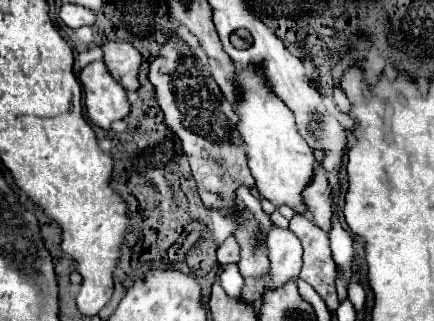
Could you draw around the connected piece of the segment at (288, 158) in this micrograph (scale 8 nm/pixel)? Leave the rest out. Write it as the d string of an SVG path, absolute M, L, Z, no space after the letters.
M238 71L238 85L242 87L242 97L238 101L238 113L240 123L238 131L246 143L248 151L248 167L252 177L256 179L256 187L260 197L274 203L274 207L290 207L296 215L306 215L306 203L302 197L302 191L306 185L314 179L316 169L316 157L314 151L308 147L308 143L300 137L296 129L296 121L292 117L292 111L282 105L276 95L260 81L260 75L252 75L246 71Z

